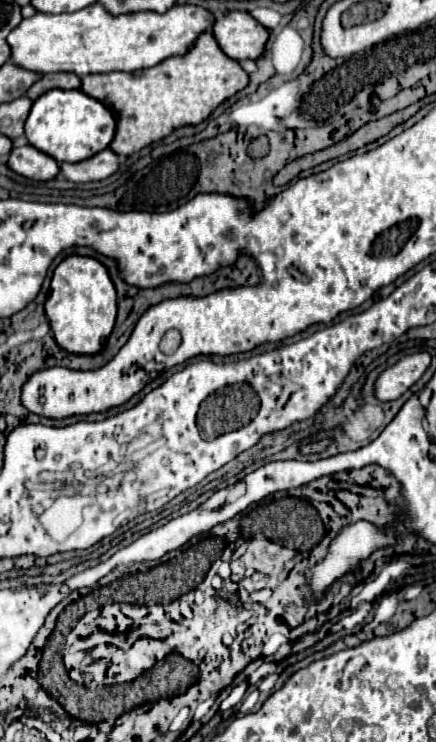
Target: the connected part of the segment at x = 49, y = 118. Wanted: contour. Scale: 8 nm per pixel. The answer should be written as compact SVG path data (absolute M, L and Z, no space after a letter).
M48 90L32 104L24 130L28 142L56 162L82 162L82 158L108 148L114 138L116 120L102 102L86 96L82 90Z

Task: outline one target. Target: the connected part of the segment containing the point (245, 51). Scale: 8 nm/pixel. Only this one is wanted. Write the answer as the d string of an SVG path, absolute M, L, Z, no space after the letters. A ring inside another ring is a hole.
M232 10L214 22L214 38L226 56L234 60L256 60L262 56L268 30L248 12Z

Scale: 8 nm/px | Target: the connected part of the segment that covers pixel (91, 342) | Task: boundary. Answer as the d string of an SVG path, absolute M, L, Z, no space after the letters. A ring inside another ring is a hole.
M90 256L64 258L52 276L52 292L46 300L46 316L56 342L72 354L96 354L102 350L116 320L116 288L108 268Z

